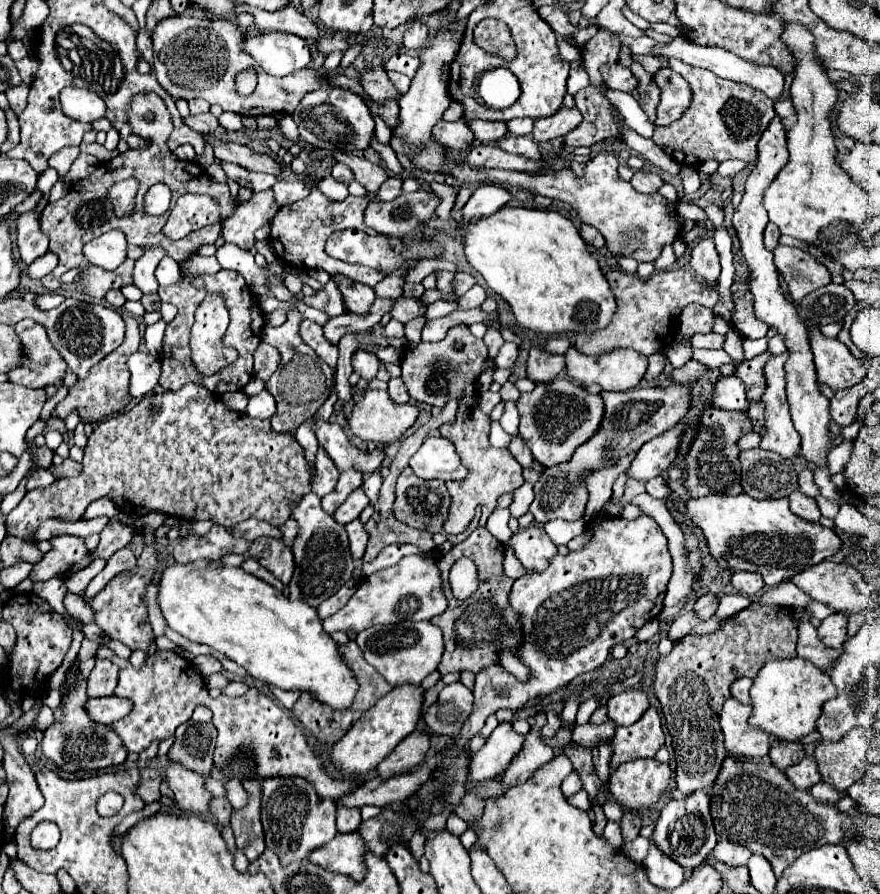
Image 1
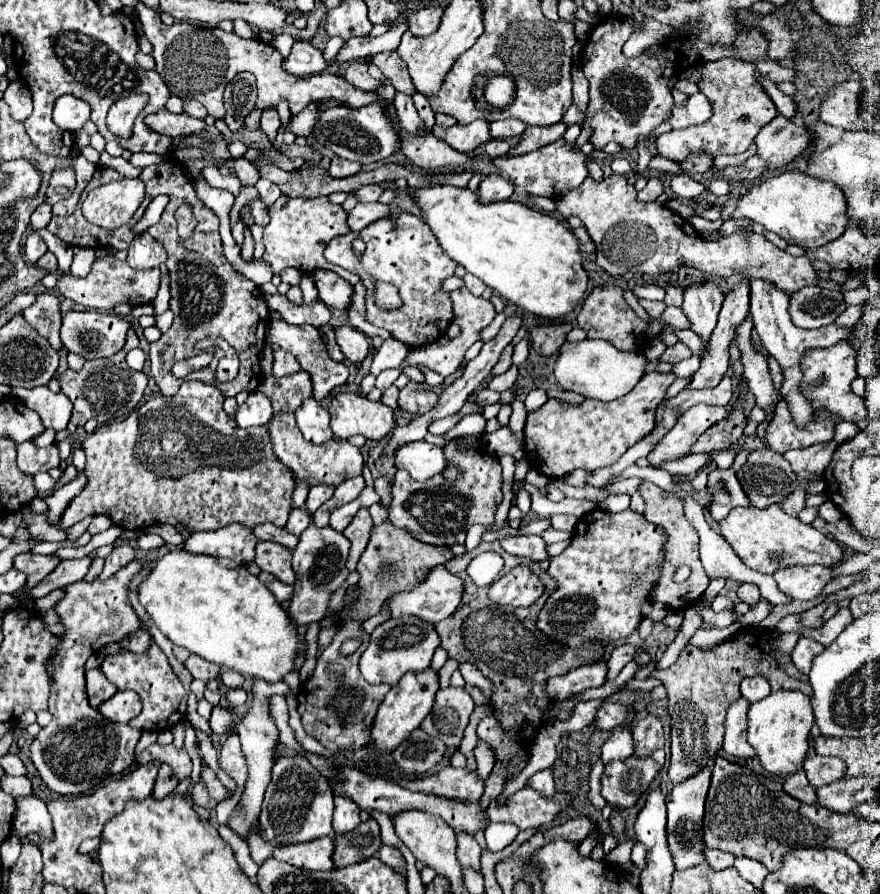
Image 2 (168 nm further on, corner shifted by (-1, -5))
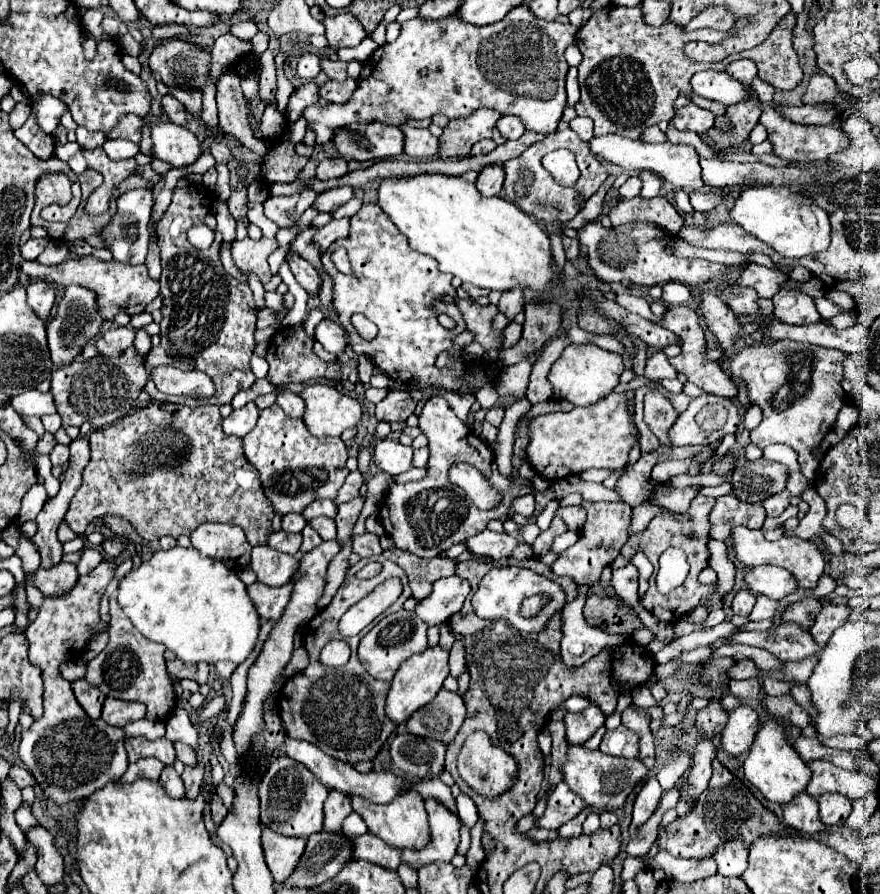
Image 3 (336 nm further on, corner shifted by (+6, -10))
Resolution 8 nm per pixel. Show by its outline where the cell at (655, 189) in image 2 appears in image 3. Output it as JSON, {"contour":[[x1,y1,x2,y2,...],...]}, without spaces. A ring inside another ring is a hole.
{"contour":[[629,198,619,202,619,206,615,206,609,212,609,218,613,222,613,226,621,226,627,222,653,222,661,228,665,228,669,234,677,234,679,228,683,226,683,216,667,202,667,198]]}

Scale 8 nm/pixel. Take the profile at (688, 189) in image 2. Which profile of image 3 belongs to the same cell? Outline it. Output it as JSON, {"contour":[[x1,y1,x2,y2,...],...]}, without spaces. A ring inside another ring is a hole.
{"contour":[[691,192,689,194,691,198,691,206,699,212,707,212,711,208,715,208,721,200,721,196,715,196,715,194,707,194,707,192]]}

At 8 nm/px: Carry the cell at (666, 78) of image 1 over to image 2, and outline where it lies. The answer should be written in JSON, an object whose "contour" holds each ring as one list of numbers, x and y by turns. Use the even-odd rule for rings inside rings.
{"contour":[[696,93,696,95,690,95,684,109,674,107,668,123,672,123,674,129,686,129,686,127,692,127,692,125,706,123,710,117,712,117,712,103,708,101,706,95]]}

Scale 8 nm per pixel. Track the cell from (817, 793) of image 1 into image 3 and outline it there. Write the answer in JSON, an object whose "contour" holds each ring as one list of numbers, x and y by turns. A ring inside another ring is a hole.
{"contour":[[825,794,819,800,819,812,823,824,843,824,853,812,853,802,847,796]]}

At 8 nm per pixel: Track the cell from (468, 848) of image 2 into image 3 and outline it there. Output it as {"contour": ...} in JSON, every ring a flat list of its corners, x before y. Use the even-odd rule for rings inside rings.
{"contour":[[427,800,425,808,429,814,429,824,431,824,431,842,421,852,403,850,403,856,401,856,403,862,411,864,413,868,421,868,427,862,435,862,435,860,451,862,459,846,461,822,457,820,457,816,451,814,443,804,435,800]]}

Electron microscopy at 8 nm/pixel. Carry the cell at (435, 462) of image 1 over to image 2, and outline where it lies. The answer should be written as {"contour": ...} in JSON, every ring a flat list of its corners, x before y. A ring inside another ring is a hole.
{"contour":[[426,441,408,443,394,451,396,469,404,469,410,477,424,481,436,473,444,471,444,453,440,447,430,445]]}

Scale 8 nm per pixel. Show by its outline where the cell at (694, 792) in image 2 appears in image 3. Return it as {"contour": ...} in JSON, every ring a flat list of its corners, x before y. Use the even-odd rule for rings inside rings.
{"contour":[[701,740,695,746,695,754,693,754,693,764,691,770,681,778,679,790,681,790,681,798,693,798,697,800,699,794,707,788,709,778,711,778,711,760,715,758,715,746,711,740]]}

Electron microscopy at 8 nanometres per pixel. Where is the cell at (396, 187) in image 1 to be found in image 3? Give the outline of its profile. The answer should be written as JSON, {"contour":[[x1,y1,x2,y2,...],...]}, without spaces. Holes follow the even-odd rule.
{"contour":[[339,186,339,188,333,188,333,190,319,194,313,206,317,206,321,212,335,212,337,208,341,208,351,198,353,198,353,188,351,186]]}

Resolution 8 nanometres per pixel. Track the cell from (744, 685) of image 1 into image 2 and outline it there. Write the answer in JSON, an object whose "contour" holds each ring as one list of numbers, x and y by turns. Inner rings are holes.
{"contour":[[754,675,754,677,746,677,742,679,740,683,740,691,742,691,742,697,750,703,756,703,760,699,764,699,766,695,770,695,771,687,766,677,762,675]]}

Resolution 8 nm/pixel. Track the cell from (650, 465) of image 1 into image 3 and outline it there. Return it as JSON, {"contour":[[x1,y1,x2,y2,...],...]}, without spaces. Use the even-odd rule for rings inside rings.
{"contour":[[699,396,695,398,685,412,679,414,677,422,669,430,671,446,691,446,691,444,711,444,721,440,725,434,735,434,741,424,739,408,735,402,719,398,719,396]]}

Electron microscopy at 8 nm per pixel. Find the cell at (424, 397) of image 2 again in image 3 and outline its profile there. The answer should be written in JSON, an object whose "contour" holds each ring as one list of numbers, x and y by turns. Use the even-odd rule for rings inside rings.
{"contour":[[389,390,387,398,377,404,375,416,385,422,405,422,415,412,417,402,407,390]]}

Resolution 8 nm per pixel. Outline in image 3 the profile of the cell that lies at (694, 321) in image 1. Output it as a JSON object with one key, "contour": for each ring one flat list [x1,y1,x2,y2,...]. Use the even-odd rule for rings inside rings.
{"contour":[[619,294,619,296,617,296,617,302,619,302,623,308,627,308,629,312,635,312,635,314,639,314,639,316,651,320,651,322,657,322,657,324,659,324,659,322,663,320,663,316,657,316,657,314,651,312,649,302,647,302,645,298,641,298,641,296,633,296,633,294]]}

